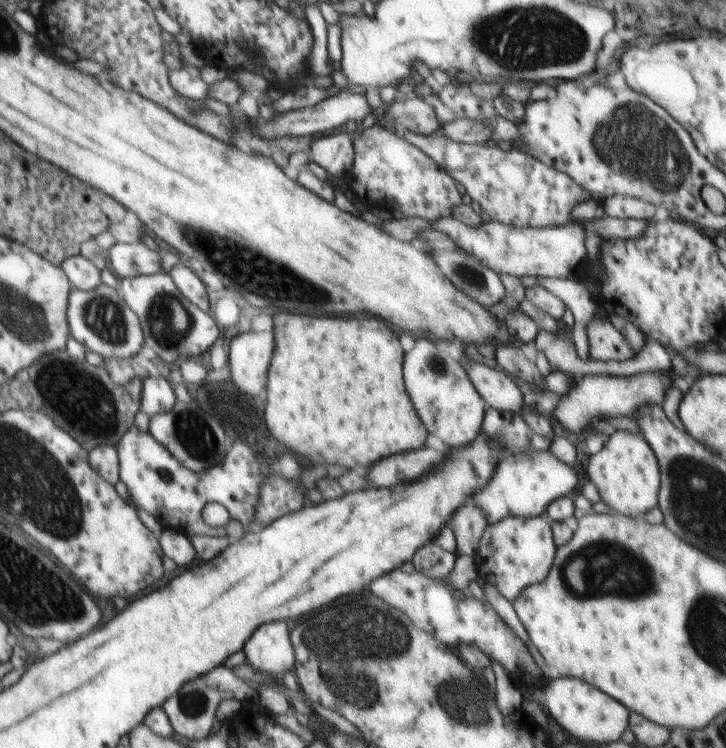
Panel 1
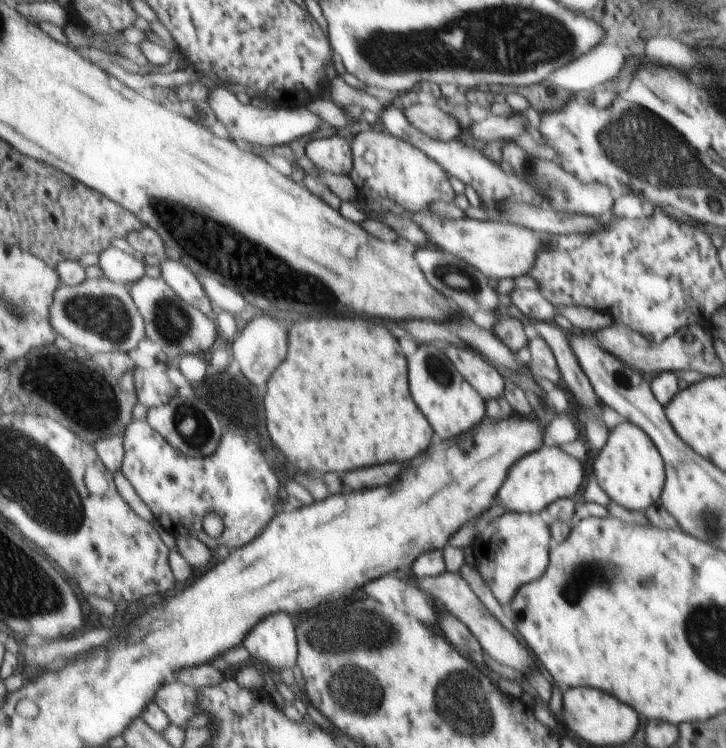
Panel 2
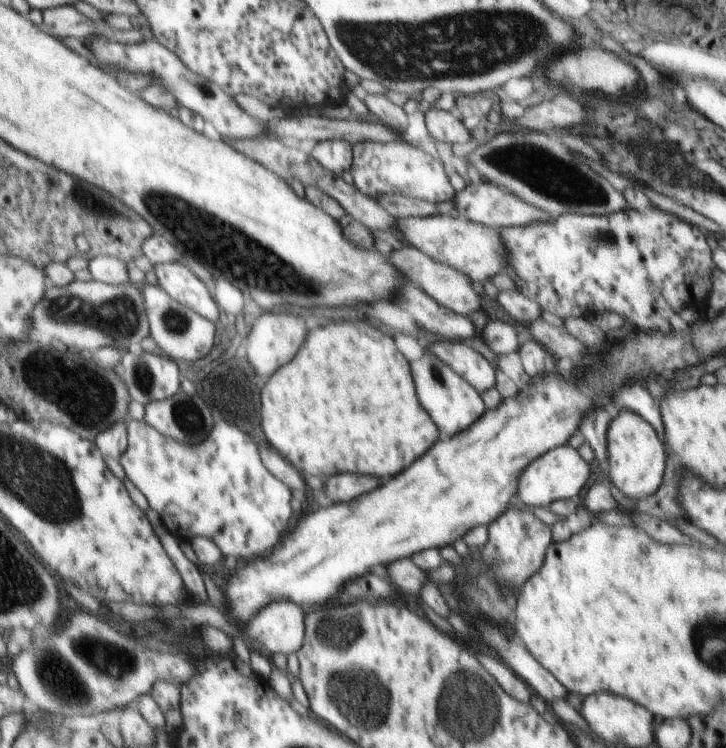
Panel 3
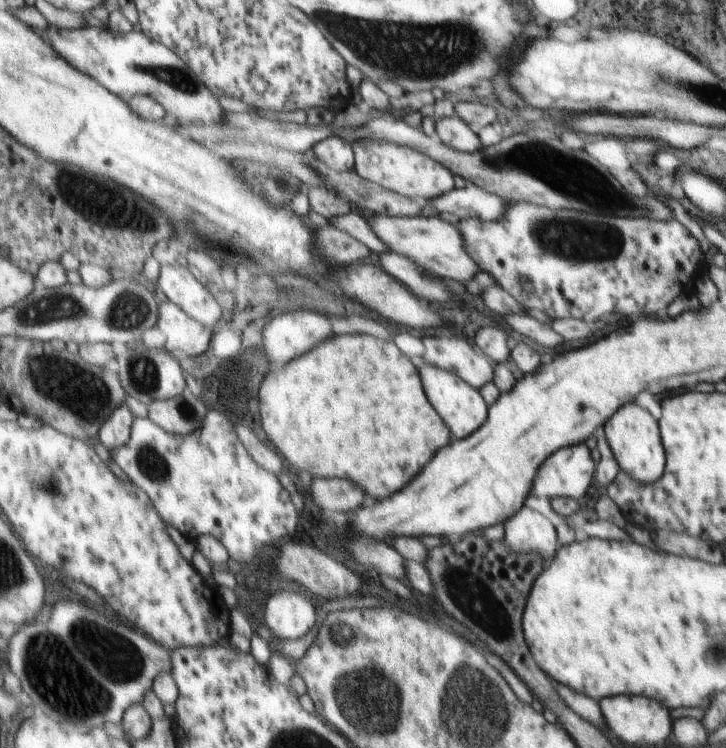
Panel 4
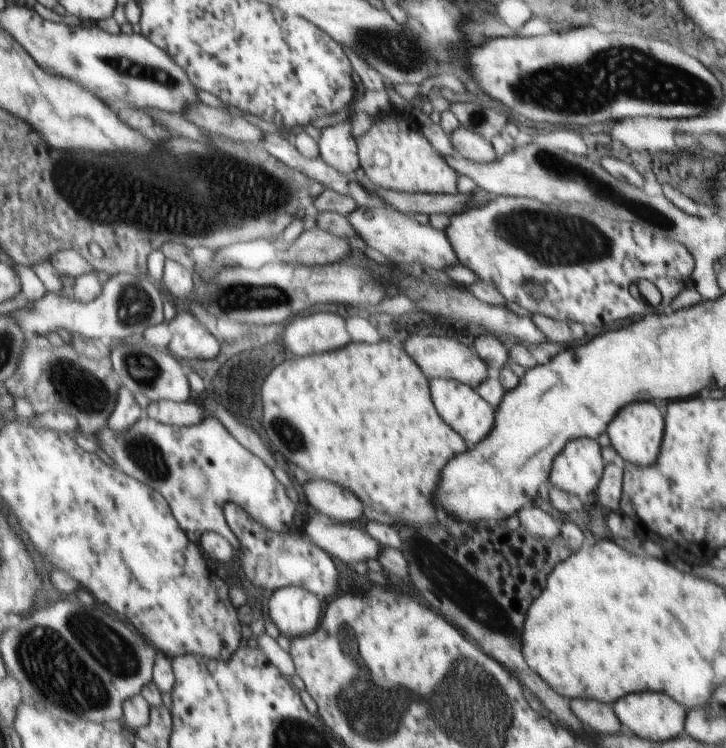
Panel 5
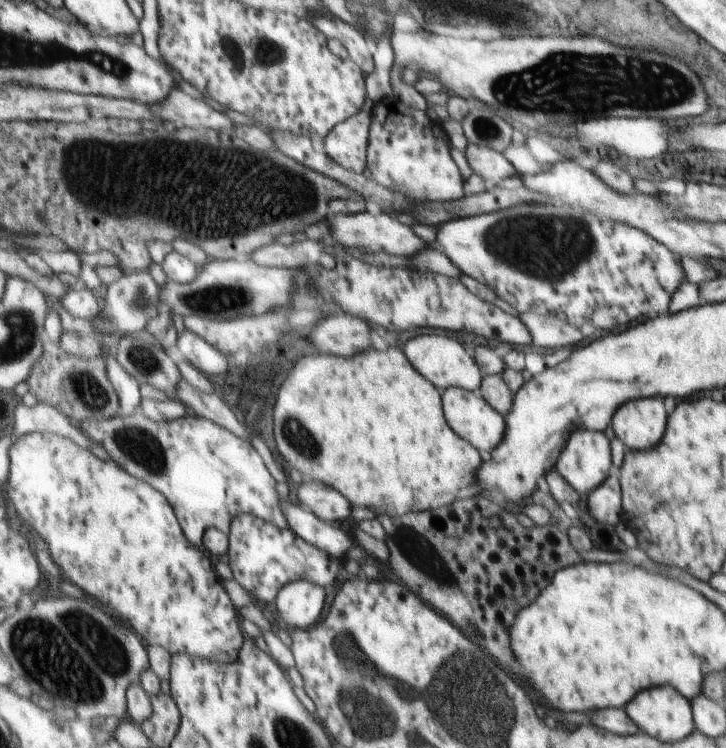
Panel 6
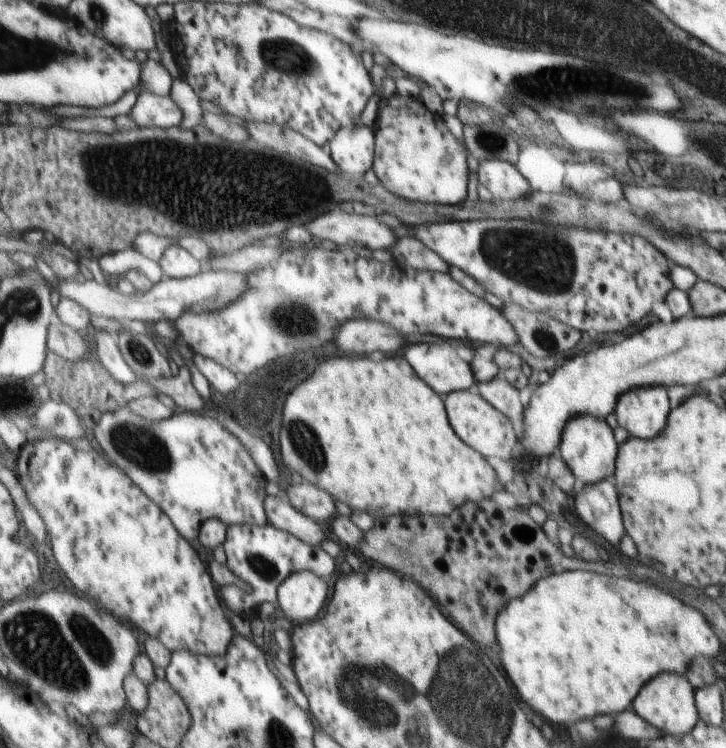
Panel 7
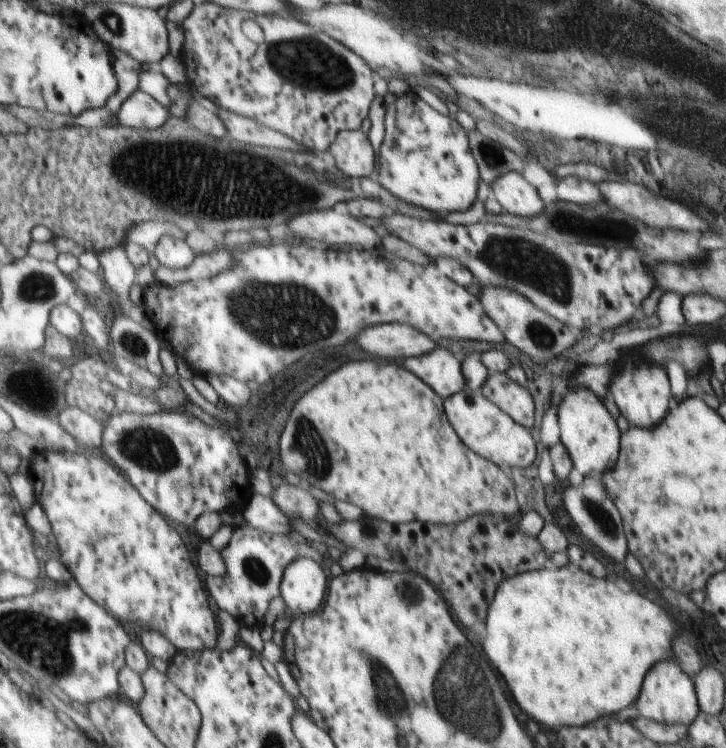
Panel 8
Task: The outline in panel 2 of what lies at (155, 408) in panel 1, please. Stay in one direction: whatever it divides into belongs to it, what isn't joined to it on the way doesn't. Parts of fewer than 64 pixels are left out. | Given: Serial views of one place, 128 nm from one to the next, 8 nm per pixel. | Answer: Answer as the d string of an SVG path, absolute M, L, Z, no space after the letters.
M157 360L152 367L137 367L132 373L138 402L148 409L163 406L178 395L175 384L169 378L169 366L165 362Z

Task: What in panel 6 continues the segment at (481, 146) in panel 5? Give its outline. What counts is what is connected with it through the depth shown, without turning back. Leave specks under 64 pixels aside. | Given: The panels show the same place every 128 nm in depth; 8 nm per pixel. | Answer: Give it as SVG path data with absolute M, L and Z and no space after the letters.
M467 143L464 156L477 176L483 181L493 182L495 186L512 181L517 174L507 159L497 151Z

